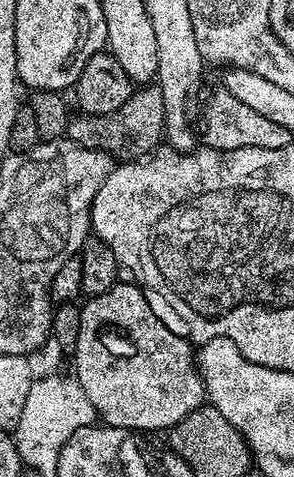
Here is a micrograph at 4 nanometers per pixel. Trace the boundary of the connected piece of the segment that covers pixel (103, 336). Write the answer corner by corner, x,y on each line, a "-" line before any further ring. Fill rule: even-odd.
115,283
98,296
91,296
81,306
79,338
72,350
74,356
73,376
84,387
86,398
94,405
95,414
115,431
168,431
180,419
196,411
207,400
206,383
202,380
196,364
196,353
191,342
173,334
153,314
148,299
137,284

